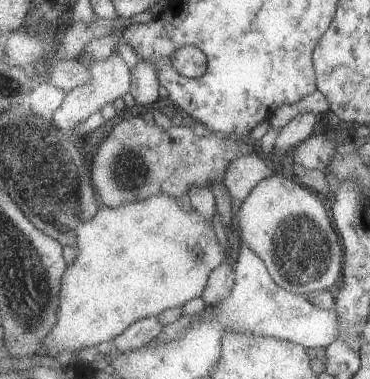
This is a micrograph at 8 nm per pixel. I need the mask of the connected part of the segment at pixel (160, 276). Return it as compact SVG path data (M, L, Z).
M159 193L137 203L125 203L117 209L101 205L91 221L77 227L77 257L65 269L61 281L59 323L43 340L47 349L45 362L55 363L63 351L78 352L103 341L111 343L136 321L155 317L167 309L181 307L195 297L202 297L211 273L224 264L225 255L209 221L194 206L190 210L179 207L183 200Z

